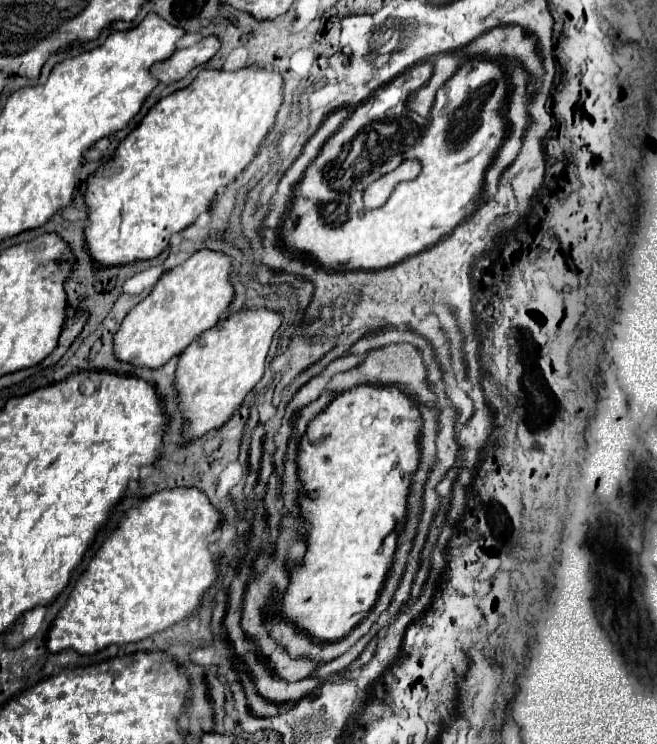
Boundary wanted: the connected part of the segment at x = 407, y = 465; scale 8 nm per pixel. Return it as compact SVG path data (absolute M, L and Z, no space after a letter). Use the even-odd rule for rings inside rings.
M362 384L356 386L352 390L346 390L342 394L338 394L328 408L318 414L314 418L314 422L310 422L304 438L300 440L300 452L298 452L298 476L302 480L302 492L300 492L300 508L306 520L306 528L302 528L302 532L306 532L306 544L308 544L308 552L306 552L306 560L302 568L294 568L294 572L290 572L290 590L286 590L286 596L282 596L282 608L278 608L278 612L288 618L290 622L294 622L298 628L306 630L314 640L320 642L332 642L332 640L340 640L342 636L346 636L354 626L358 626L368 612L374 608L374 604L378 602L378 594L380 588L384 586L384 580L392 568L394 562L394 552L398 548L398 538L404 530L406 524L406 510L408 510L408 496L410 496L410 486L412 486L412 478L414 472L420 466L420 432L422 432L422 412L418 402L414 400L414 396L406 396L402 390L394 388L394 386L378 386L376 384Z

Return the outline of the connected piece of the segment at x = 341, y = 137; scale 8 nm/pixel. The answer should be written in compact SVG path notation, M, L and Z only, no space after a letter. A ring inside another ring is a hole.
M416 66L394 78L392 82L380 86L366 102L362 102L342 124L342 128L324 144L318 158L306 170L306 176L294 188L292 210L286 214L282 224L284 246L310 252L324 268L354 268L354 270L380 270L394 266L408 256L420 254L426 248L432 248L444 236L448 236L462 220L472 216L480 202L484 190L484 176L476 180L474 162L468 162L468 150L458 154L456 150L440 150L438 136L424 136L426 122L414 118L414 112L406 108L408 92L404 88L404 76L416 76ZM416 158L422 162L422 174L418 180L408 184L398 184L396 192L388 198L382 208L368 210L362 204L362 190L372 180L394 170L402 160Z

